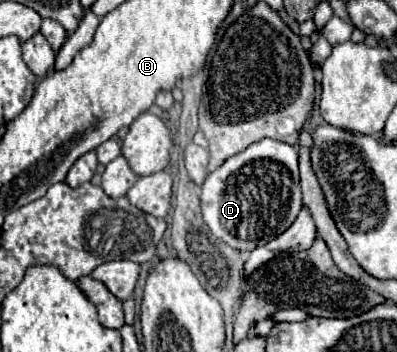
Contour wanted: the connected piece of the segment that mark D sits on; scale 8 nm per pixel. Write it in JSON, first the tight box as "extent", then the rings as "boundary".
{"extent":[202,139,302,251],"boundary":[[[262,139],[226,159],[202,185],[202,217],[210,231],[234,249],[252,251],[282,235],[302,209],[298,149],[294,145]]]}

